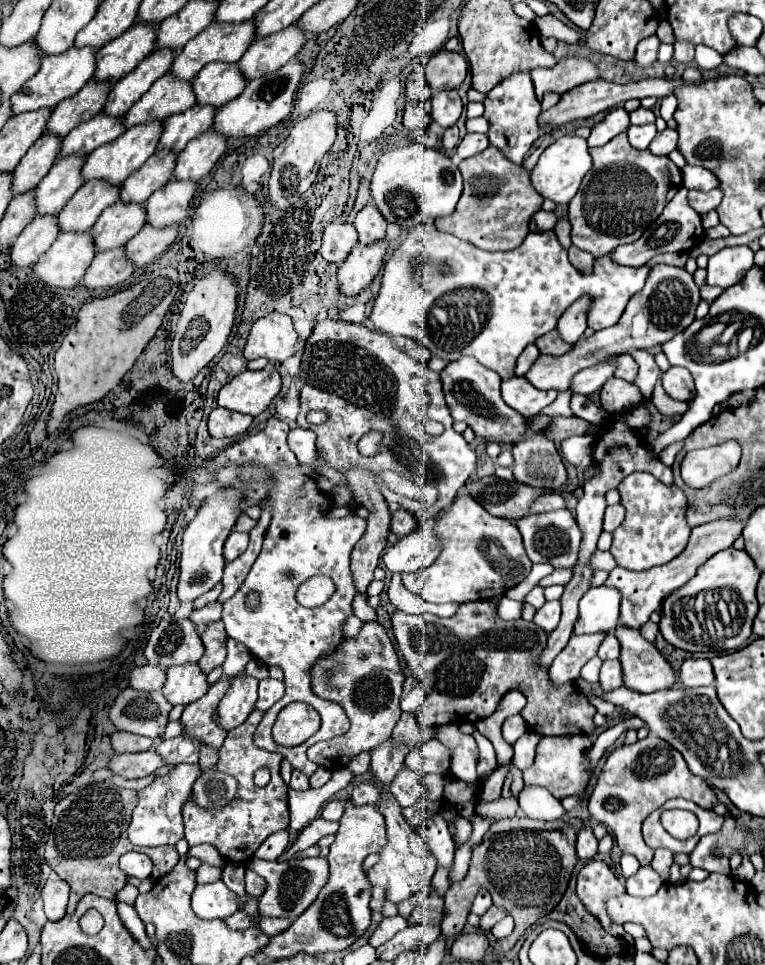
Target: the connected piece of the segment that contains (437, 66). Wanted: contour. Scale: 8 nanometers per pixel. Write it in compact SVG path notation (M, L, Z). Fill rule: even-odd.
M441 50L425 64L425 78L433 92L459 88L467 76L467 62L459 52Z

